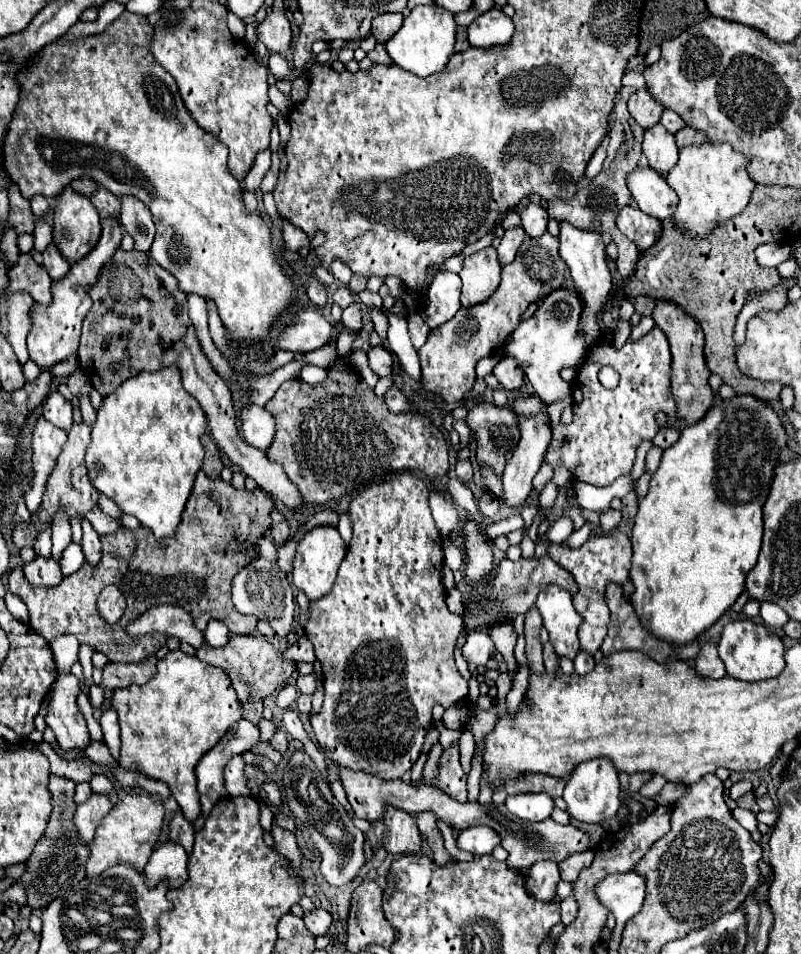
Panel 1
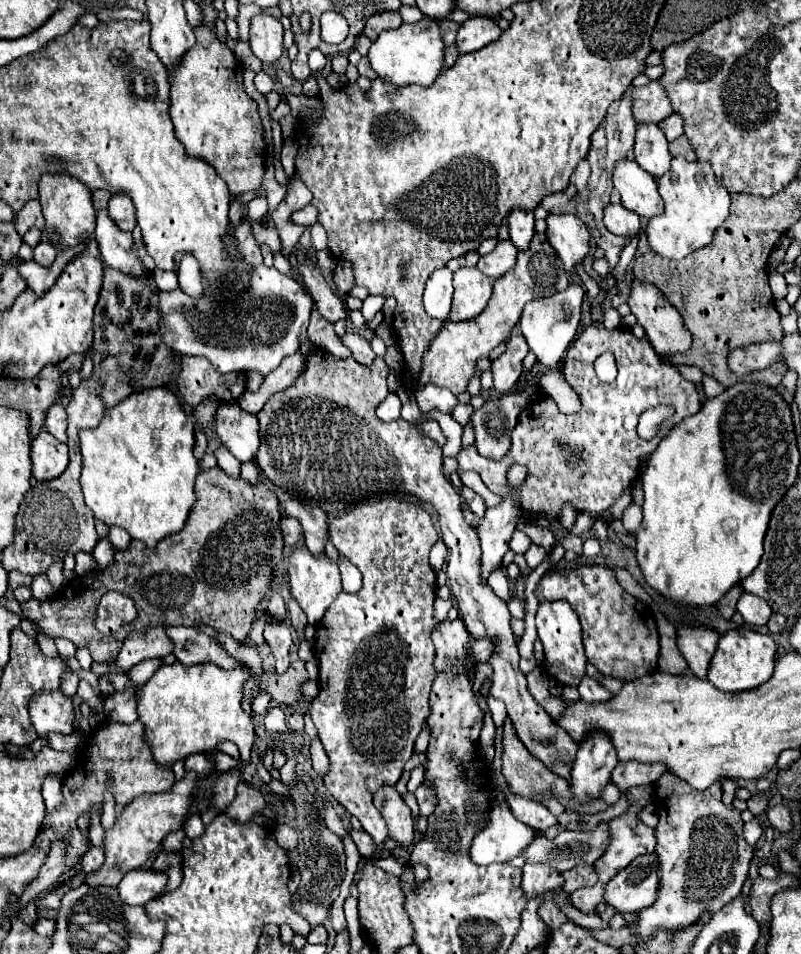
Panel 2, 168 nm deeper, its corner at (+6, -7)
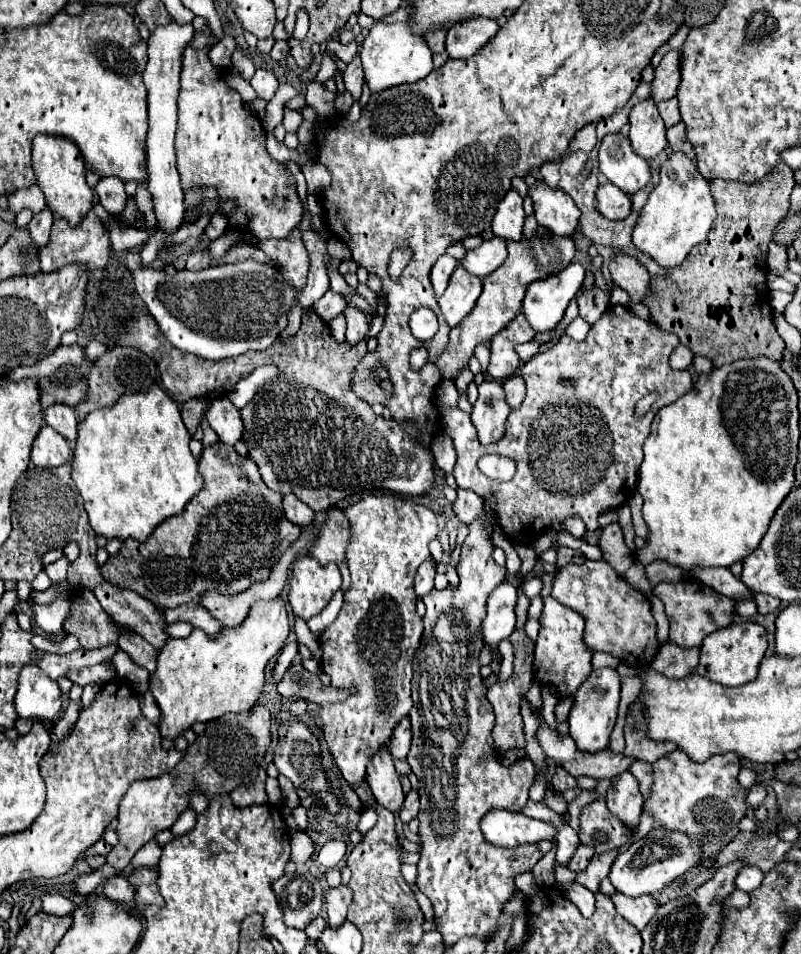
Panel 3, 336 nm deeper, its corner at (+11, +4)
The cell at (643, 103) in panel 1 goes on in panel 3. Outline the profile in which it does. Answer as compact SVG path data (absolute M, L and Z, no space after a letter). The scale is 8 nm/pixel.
M670 49L662 63L656 67L656 77L652 81L652 99L664 101L674 97L680 85L680 49Z

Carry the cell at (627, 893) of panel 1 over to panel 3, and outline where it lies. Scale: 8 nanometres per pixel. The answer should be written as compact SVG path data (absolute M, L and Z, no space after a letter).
M654 827L648 835L634 841L622 855L618 855L618 859L612 865L610 879L616 891L624 895L630 897L654 895L662 891L666 885L670 885L672 881L680 879L690 869L700 865L702 857L698 855L700 853L698 849L700 849L700 841L690 837L688 833L676 833L676 831Z

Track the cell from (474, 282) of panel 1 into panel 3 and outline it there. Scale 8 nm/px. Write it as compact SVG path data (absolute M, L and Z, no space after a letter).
M462 265L456 267L448 289L438 299L442 315L450 327L456 327L476 305L478 297L482 293L482 281L468 273Z

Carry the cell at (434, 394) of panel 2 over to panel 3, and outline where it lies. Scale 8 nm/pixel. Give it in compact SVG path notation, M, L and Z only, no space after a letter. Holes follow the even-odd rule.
M610 305L604 317L596 321L596 325L592 325L584 341L578 343L564 335L554 347L538 353L528 363L524 363L522 379L526 381L526 399L520 409L508 415L506 433L500 441L482 445L476 437L476 427L472 425L468 413L464 413L462 409L446 409L438 403L442 429L452 437L458 455L454 467L458 487L470 489L480 497L494 497L494 515L504 529L504 535L516 545L524 545L524 533L528 533L530 541L536 541L552 523L562 523L566 517L580 517L588 531L596 531L600 527L598 515L618 509L636 491L638 467L642 463L642 445L650 433L652 417L658 413L660 407L674 403L692 389L690 373L674 371L668 365L668 357L678 345L680 339L676 337L676 333L656 329L654 323L636 317L624 305ZM652 391L658 393L658 401L642 419L638 419L634 415L634 407L644 395ZM486 453L500 453L516 461L514 479L508 483L500 483L484 477L476 461Z

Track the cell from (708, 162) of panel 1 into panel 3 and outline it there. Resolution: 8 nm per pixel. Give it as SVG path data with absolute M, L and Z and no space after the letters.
M670 153L668 161L660 169L660 183L648 195L644 209L632 233L632 243L638 251L646 253L660 267L672 269L682 265L690 249L704 241L716 219L714 199L710 195L710 183L704 179L696 163L682 153Z

